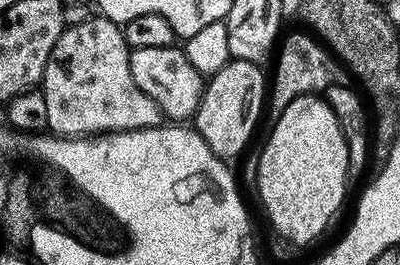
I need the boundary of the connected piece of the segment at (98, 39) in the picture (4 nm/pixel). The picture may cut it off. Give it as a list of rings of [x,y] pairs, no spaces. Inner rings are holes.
[[[92,16],[81,24],[66,27],[53,44],[49,64],[45,64],[41,89],[47,113],[46,129],[50,133],[69,138],[110,134],[117,130],[144,130],[160,125],[161,115],[157,104],[137,88],[133,72],[129,72],[129,56],[132,47],[128,46],[123,35],[123,26],[102,16]]]

